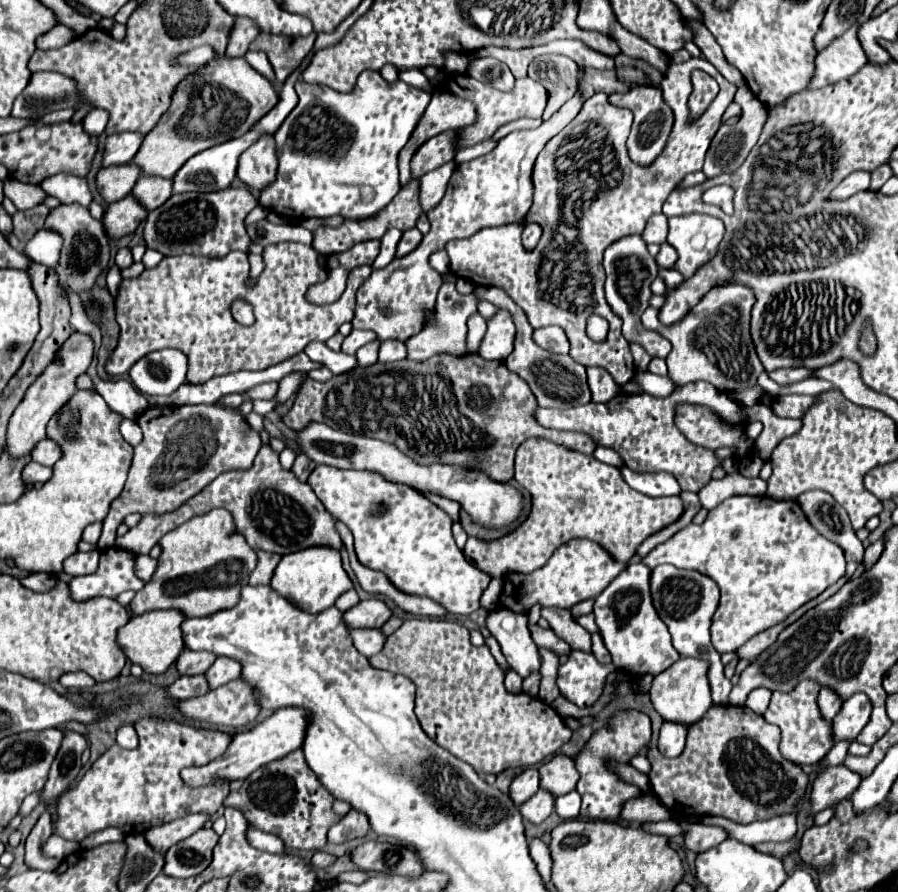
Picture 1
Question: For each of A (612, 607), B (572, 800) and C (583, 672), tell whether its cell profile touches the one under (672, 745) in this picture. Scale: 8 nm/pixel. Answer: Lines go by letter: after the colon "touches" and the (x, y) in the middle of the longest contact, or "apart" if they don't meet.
A: apart
B: apart
C: apart

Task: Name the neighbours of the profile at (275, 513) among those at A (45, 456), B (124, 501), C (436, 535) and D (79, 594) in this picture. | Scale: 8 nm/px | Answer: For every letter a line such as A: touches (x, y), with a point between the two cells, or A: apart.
A: apart
B: touches (205, 486)
C: touches (321, 502)
D: touches (125, 550)

